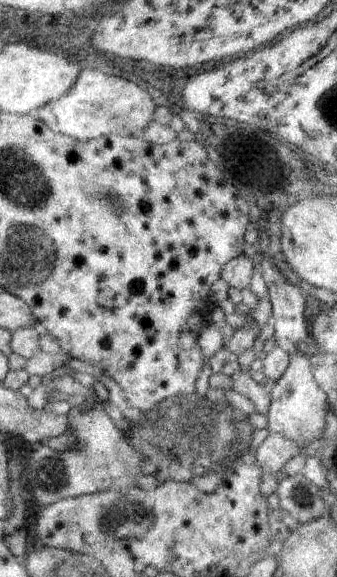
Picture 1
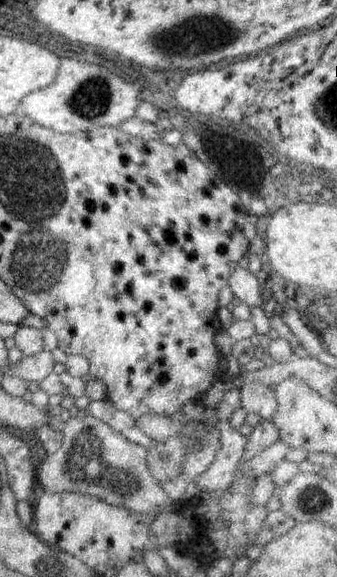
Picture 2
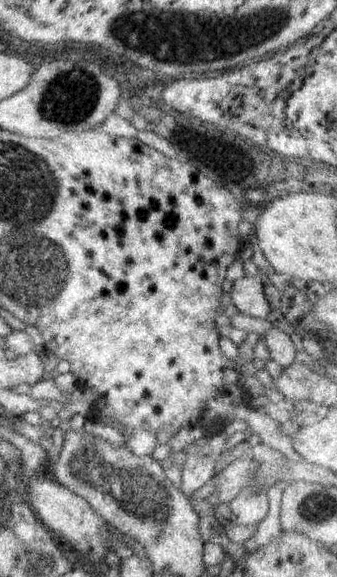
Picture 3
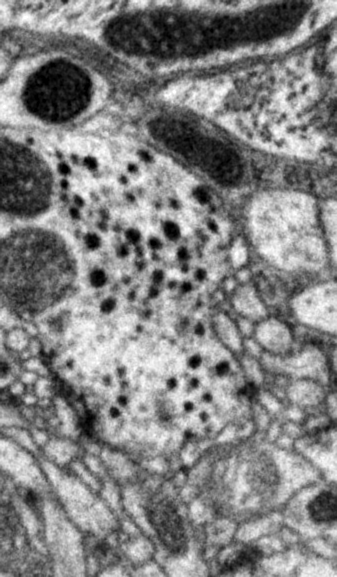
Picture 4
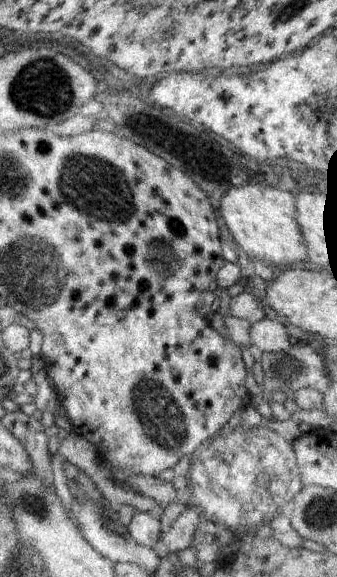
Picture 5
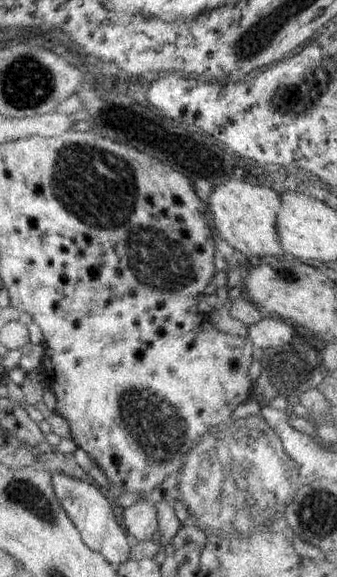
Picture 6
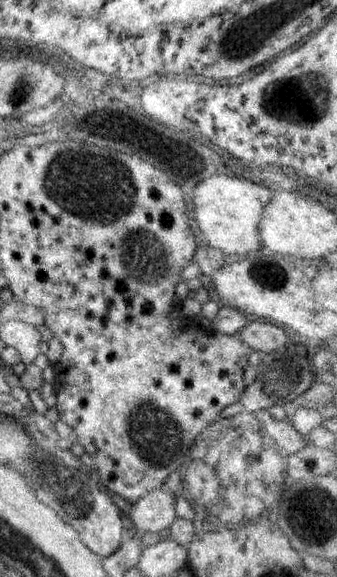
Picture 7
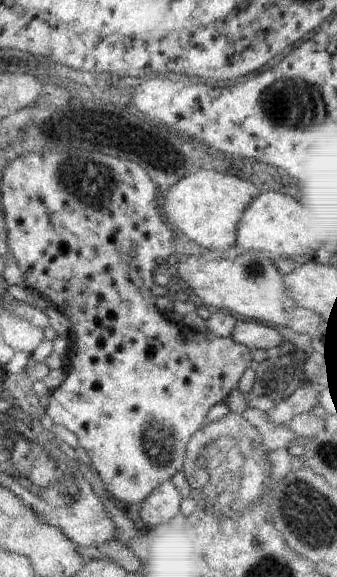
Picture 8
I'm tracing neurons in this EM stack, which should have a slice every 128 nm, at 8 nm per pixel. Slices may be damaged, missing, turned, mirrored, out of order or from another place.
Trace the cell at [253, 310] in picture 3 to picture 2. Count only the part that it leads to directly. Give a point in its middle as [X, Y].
[243, 283]

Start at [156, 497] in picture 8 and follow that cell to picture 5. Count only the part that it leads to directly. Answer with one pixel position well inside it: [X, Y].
[145, 529]

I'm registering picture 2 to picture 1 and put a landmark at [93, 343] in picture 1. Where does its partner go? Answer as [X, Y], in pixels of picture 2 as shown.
[94, 340]

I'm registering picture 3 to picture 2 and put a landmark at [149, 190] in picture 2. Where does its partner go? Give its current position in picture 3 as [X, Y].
[149, 197]

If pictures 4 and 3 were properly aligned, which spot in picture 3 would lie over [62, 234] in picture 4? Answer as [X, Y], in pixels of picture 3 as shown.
[60, 237]

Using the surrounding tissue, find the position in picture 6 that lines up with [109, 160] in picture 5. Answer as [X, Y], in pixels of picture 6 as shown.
[110, 158]

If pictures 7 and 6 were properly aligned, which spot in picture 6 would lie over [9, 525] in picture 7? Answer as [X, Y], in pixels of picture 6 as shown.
[4, 523]

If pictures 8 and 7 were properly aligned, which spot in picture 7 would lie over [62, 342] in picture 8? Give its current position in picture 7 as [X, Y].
[62, 343]

